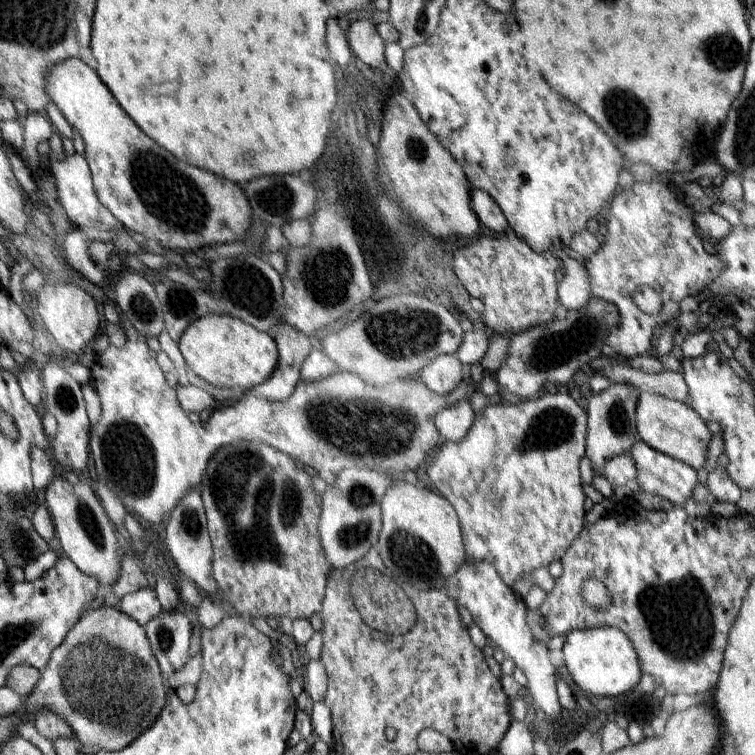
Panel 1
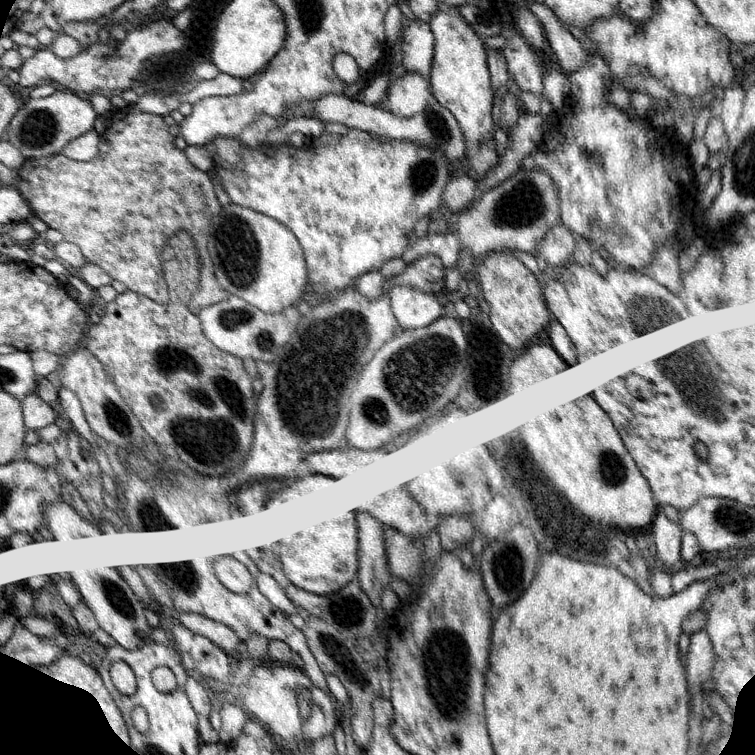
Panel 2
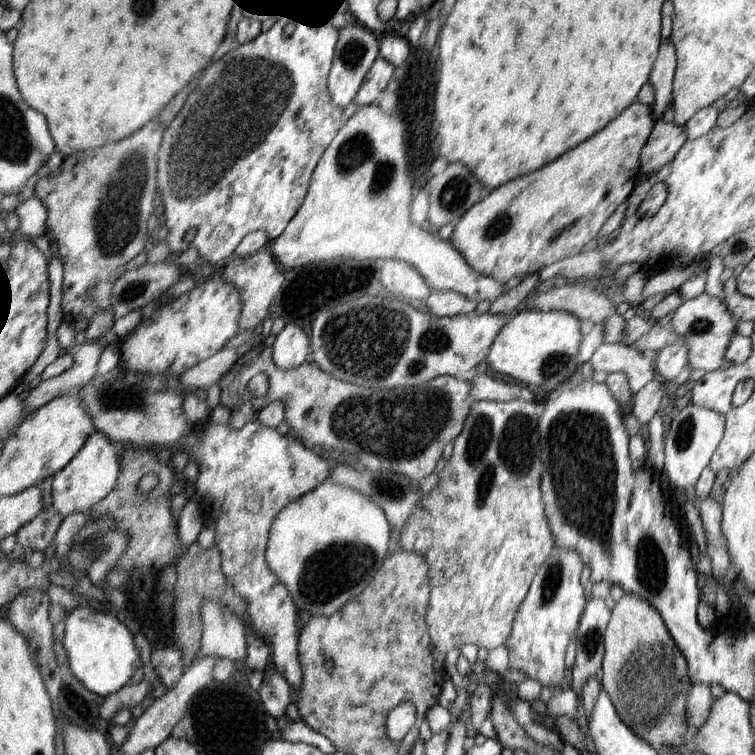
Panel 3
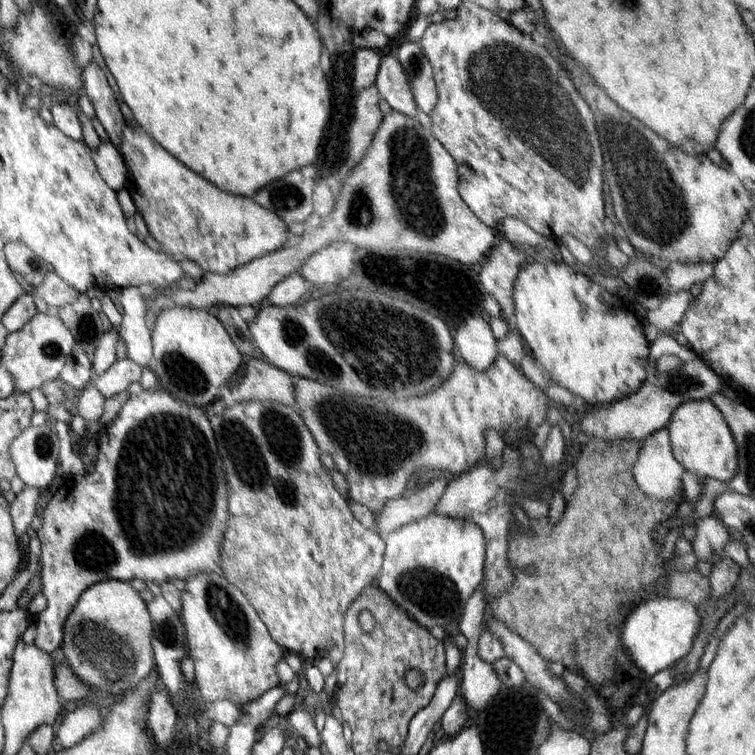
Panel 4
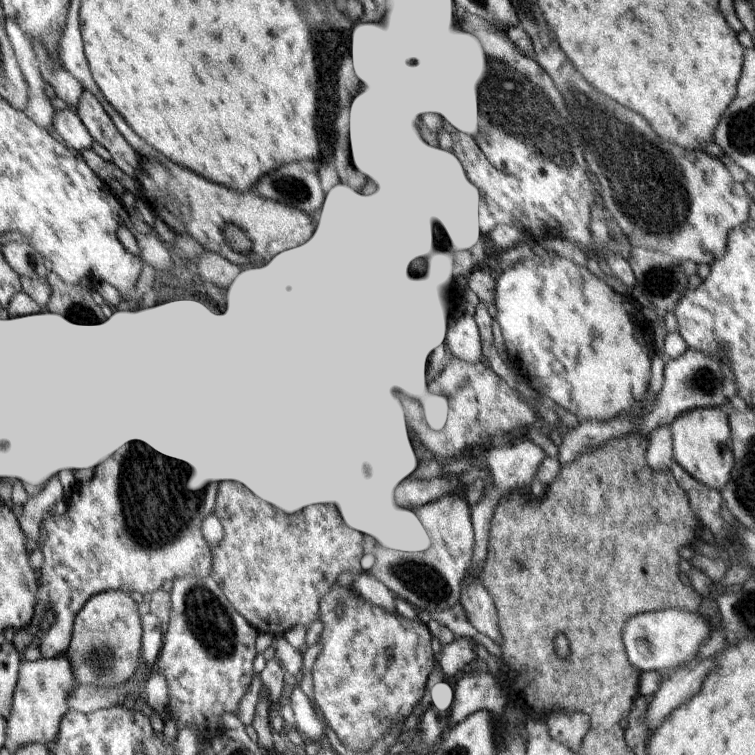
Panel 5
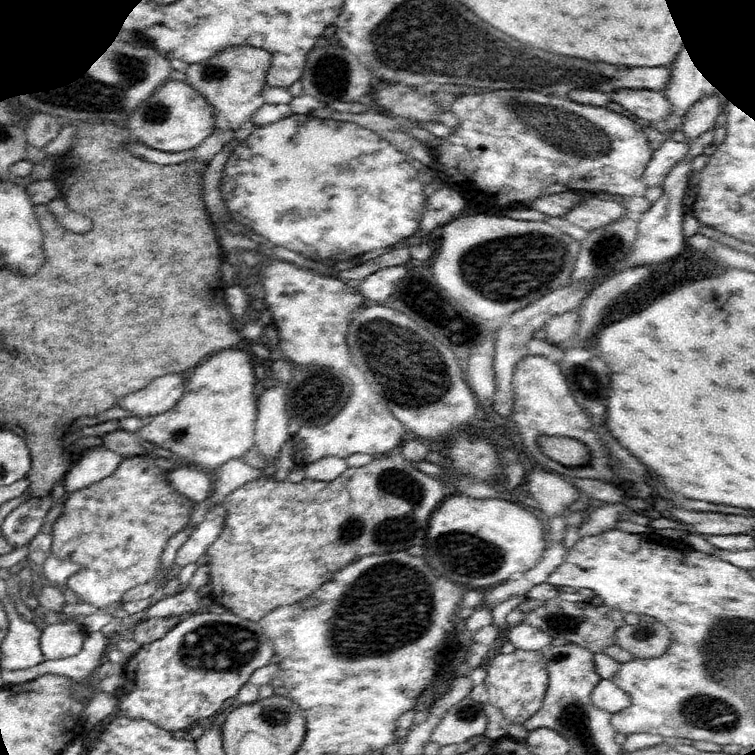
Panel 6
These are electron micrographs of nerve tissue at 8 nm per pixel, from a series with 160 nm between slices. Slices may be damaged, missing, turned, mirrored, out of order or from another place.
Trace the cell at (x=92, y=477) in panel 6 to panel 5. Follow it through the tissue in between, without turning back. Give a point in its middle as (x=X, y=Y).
(x=454, y=656)

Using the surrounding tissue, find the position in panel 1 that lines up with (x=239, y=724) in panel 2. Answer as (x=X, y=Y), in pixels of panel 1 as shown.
(x=25, y=333)

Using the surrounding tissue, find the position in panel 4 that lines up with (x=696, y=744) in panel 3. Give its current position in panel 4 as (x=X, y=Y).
(x=54, y=707)

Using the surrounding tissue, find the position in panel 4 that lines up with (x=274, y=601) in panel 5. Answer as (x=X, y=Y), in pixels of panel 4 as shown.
(x=297, y=619)

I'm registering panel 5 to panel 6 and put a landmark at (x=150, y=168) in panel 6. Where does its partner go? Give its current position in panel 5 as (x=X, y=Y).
(x=670, y=486)

